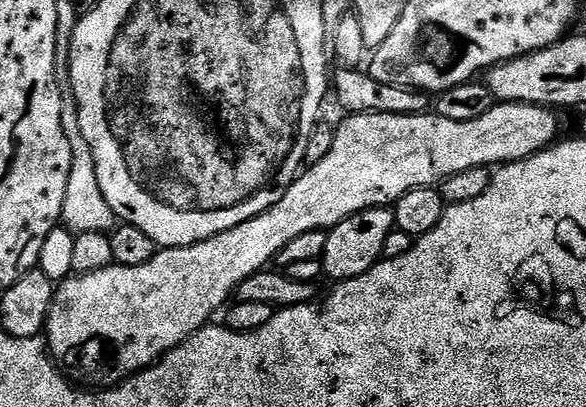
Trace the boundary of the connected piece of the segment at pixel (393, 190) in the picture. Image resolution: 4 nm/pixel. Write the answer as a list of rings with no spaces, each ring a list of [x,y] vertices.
[[[503,102],[493,103],[482,118],[474,118],[470,122],[454,122],[435,114],[395,116],[362,112],[349,115],[344,118],[348,120],[335,125],[336,137],[334,146],[330,146],[330,154],[301,171],[282,198],[262,214],[197,244],[160,248],[156,256],[142,266],[122,266],[114,262],[102,270],[69,276],[55,289],[52,308],[48,312],[46,343],[52,359],[67,379],[85,389],[119,388],[131,376],[151,368],[170,349],[177,348],[205,327],[211,321],[208,319],[233,299],[240,284],[265,271],[271,265],[268,263],[272,259],[275,261],[296,238],[312,231],[331,230],[338,222],[367,208],[395,205],[402,194],[439,186],[446,178],[462,174],[462,170],[491,169],[492,164],[503,166],[537,156],[557,143],[560,124],[556,116],[557,113],[550,108]]]

